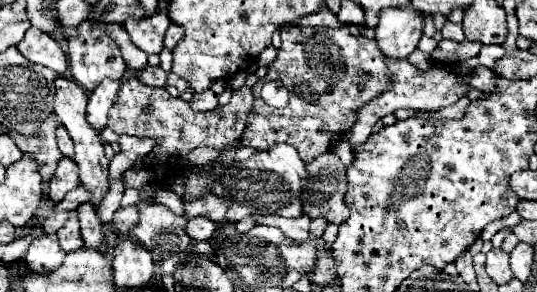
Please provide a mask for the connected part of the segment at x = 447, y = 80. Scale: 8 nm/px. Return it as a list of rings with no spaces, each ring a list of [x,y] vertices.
[[[386,60],[388,66],[388,74],[394,80],[394,86],[390,90],[386,90],[384,94],[380,94],[378,98],[374,98],[370,104],[366,104],[364,108],[360,108],[358,112],[358,120],[354,124],[354,128],[346,134],[348,136],[348,144],[354,150],[358,144],[364,144],[368,140],[368,136],[372,134],[372,126],[386,114],[392,114],[398,108],[410,108],[410,110],[440,110],[444,106],[454,104],[458,98],[462,98],[468,90],[466,84],[460,82],[460,76],[454,71],[454,66],[449,64],[433,64],[428,72],[418,70],[416,66],[412,66],[408,60]]]

